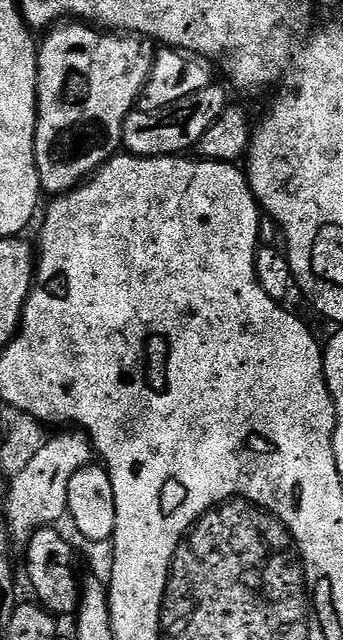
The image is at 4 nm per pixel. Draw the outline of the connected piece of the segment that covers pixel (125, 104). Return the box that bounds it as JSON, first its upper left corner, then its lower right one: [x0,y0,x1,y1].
[35,22,156,198]

